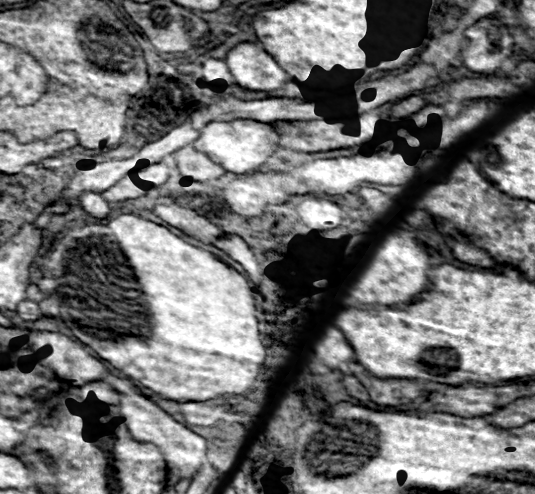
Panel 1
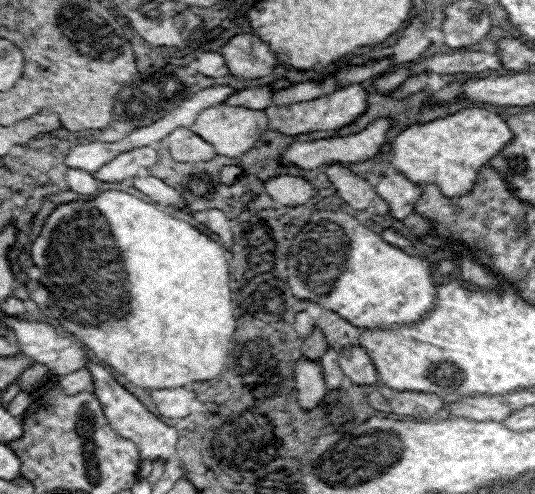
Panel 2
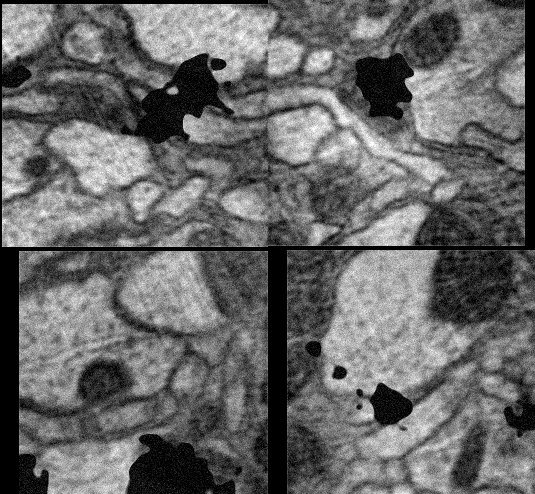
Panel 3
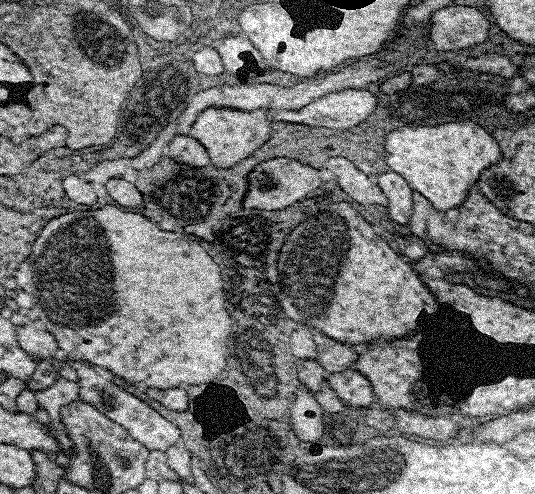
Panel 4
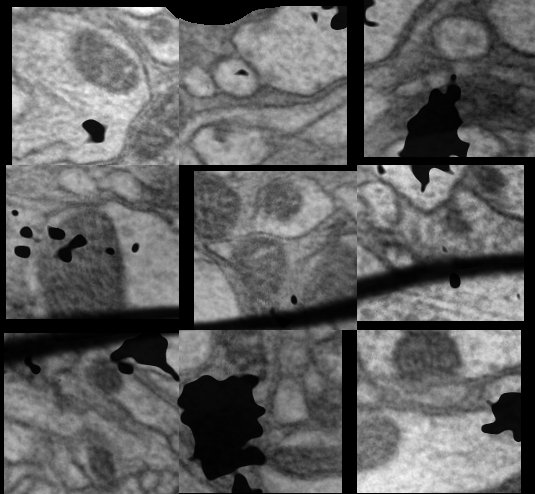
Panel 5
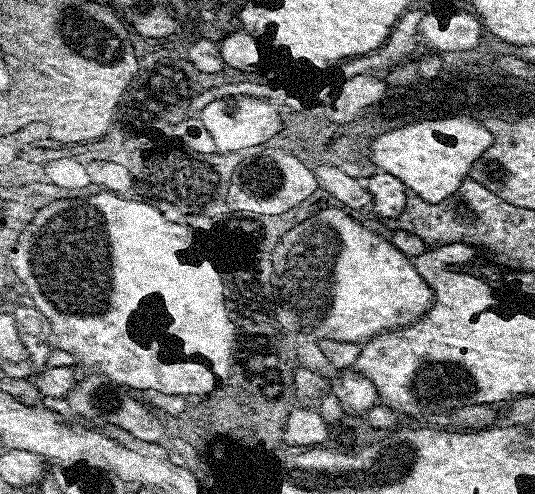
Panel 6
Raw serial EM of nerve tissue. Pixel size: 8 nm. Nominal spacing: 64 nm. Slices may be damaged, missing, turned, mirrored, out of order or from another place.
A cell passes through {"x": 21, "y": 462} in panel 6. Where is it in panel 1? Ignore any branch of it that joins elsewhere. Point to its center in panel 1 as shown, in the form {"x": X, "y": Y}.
{"x": 0, "y": 470}

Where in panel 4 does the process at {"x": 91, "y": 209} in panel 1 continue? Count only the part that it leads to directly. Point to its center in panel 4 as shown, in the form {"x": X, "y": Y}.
{"x": 80, "y": 191}

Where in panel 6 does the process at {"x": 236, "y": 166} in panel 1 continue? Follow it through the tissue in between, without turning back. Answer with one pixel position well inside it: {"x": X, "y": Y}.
{"x": 237, "y": 121}

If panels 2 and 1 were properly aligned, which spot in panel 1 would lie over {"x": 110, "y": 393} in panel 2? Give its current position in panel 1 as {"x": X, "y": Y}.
{"x": 131, "y": 405}

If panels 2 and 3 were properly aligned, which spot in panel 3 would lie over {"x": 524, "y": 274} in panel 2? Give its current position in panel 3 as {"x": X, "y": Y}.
{"x": 29, "y": 258}

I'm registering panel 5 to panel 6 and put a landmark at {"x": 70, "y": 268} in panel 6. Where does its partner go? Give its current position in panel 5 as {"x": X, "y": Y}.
{"x": 78, "y": 283}

